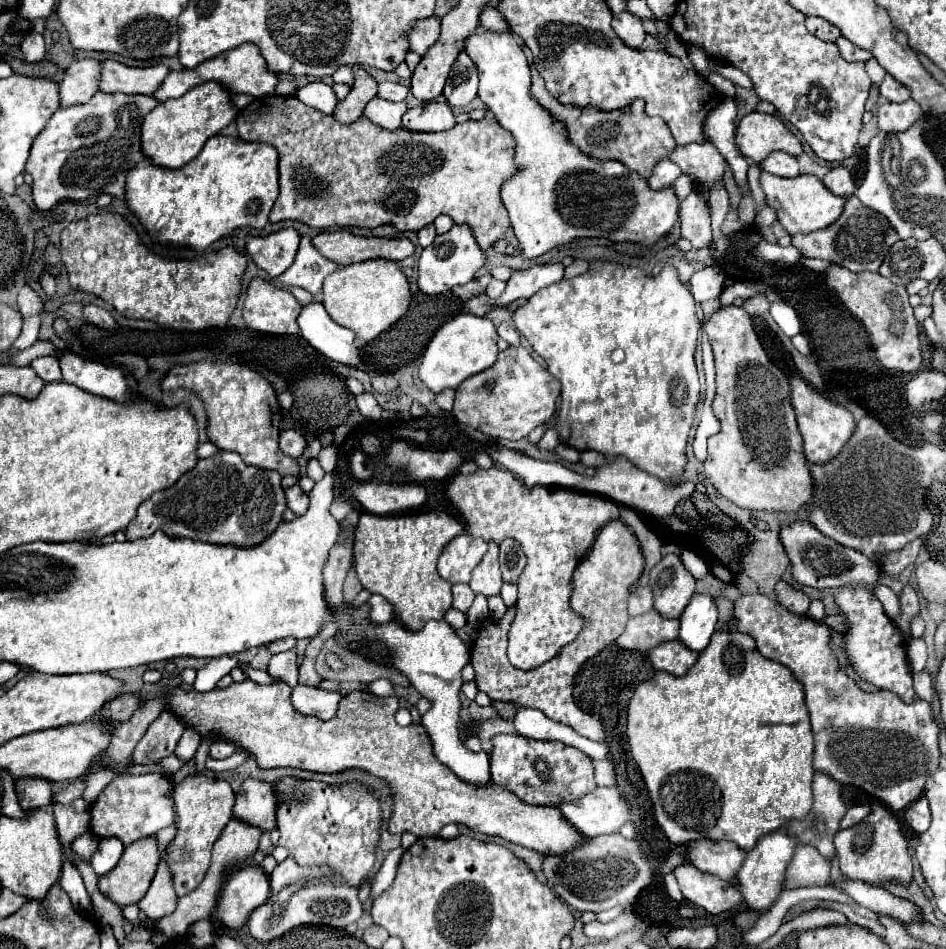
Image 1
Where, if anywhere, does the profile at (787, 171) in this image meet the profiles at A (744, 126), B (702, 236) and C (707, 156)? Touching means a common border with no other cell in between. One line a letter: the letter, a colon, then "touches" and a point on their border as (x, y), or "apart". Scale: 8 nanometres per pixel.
A: touches (776, 151)
B: apart
C: apart

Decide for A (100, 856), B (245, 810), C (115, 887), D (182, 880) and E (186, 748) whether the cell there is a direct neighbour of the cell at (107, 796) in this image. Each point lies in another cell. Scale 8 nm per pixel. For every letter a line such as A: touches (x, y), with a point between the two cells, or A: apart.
A: touches (116, 838)
B: apart
C: touches (138, 839)
D: touches (174, 809)
E: apart

